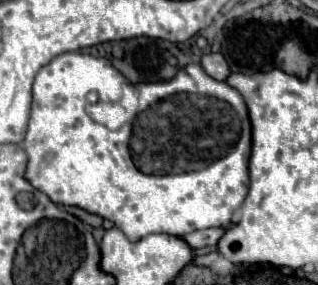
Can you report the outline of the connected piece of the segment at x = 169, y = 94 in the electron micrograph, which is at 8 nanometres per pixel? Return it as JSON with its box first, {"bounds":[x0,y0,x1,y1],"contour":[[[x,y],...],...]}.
{"bounds":[23,53,249,241],"contour":[[[83,53],[55,57],[37,73],[33,83],[33,113],[23,141],[23,149],[29,155],[27,179],[31,185],[51,197],[53,203],[75,205],[113,221],[131,241],[151,233],[187,235],[197,229],[227,227],[233,211],[245,201],[249,191],[249,111],[237,89],[209,77],[199,63],[189,63],[179,75],[185,77],[141,85],[135,119],[111,131],[85,113],[85,99],[91,91],[105,91],[111,83],[109,79],[125,81],[125,77],[103,57]]]}

